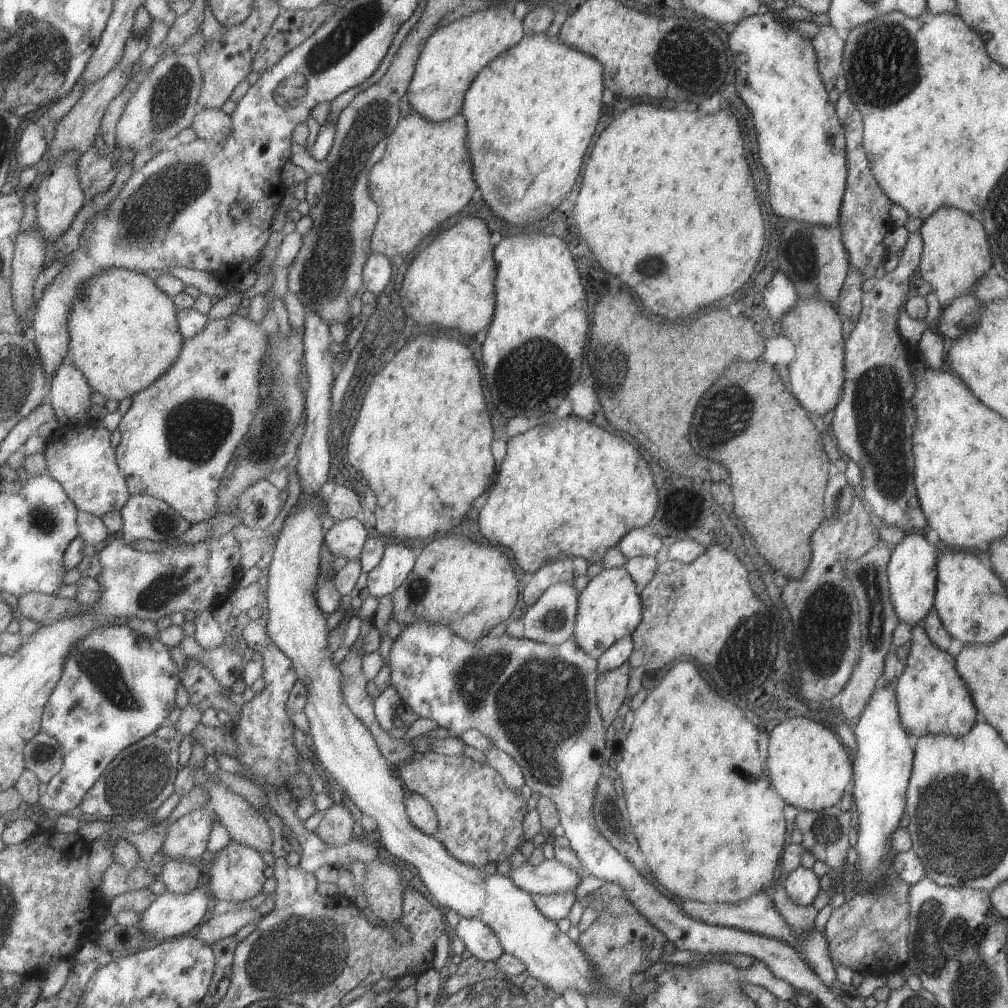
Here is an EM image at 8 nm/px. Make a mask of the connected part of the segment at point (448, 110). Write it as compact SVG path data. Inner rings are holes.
M485 8L473 16L455 20L427 41L405 99L421 116L435 124L455 118L462 113L466 94L479 72L509 48L517 46L525 35L524 19L519 20L508 8Z

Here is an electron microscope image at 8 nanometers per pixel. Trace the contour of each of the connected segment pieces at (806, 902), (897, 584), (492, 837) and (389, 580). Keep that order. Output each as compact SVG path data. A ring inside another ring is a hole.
M799 865L785 878L783 886L796 905L809 906L819 892L819 878L812 869Z
M912 531L892 548L886 574L893 610L898 622L917 626L923 624L923 618L934 608L937 549L925 539L924 533Z
M430 751L411 762L395 765L402 777L408 793L417 792L431 801L439 817L439 835L445 848L461 862L477 866L477 868L493 868L498 862L510 862L511 854L519 852L525 840L523 832L523 818L529 812L527 800L520 794L520 790L511 788L502 774L495 770L488 762L476 762L466 754L461 756L447 756Z
M406 542L388 544L383 560L370 572L370 594L377 598L392 596L416 568L418 555Z

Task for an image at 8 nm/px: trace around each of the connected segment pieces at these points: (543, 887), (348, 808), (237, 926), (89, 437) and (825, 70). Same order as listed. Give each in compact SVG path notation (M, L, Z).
M545 859L540 865L533 866L524 862L520 867L508 872L519 888L531 894L563 894L575 892L581 880L587 878L586 872L577 873L568 865L556 859Z
M336 799L325 812L326 816L317 828L317 836L329 846L340 847L349 844L355 836L353 828L355 828L357 811L348 801L339 803Z
M254 908L215 915L201 924L196 937L203 940L207 946L215 946L220 940L237 934L243 926L262 920L261 917Z
M102 423L82 425L63 430L61 434L55 434L55 438L57 440L48 440L46 444L44 466L48 475L63 485L79 510L101 517L121 511L132 494L118 462L118 449L111 444L111 430Z
M831 24L817 26L818 32L810 39L815 51L815 66L821 78L821 84L829 92L837 76L842 74L842 48L844 39Z

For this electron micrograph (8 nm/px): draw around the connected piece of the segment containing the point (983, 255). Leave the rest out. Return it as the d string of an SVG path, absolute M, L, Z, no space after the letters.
M939 206L922 221L918 233L922 238L922 253L916 276L921 276L929 284L941 309L957 296L970 292L975 280L990 273L991 254L983 226L963 210Z

